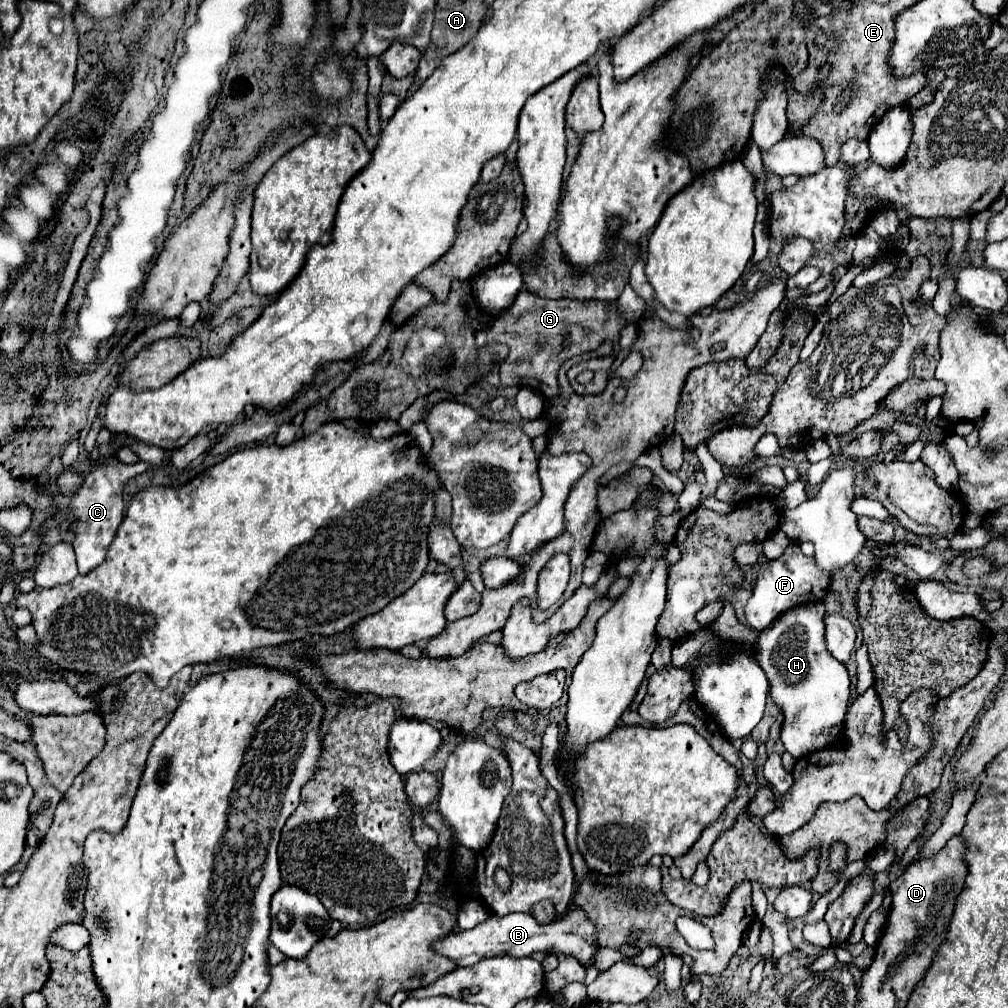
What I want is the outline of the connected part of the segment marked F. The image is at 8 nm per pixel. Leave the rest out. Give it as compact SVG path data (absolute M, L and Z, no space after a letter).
M792 543L780 559L766 561L762 565L762 569L758 571L756 587L746 605L748 625L756 631L764 631L766 627L770 627L776 621L776 617L780 617L780 613L796 607L798 603L820 601L828 593L828 587L830 587L828 575L824 575L824 571L820 571L816 567L812 557L806 557L800 551L798 543Z

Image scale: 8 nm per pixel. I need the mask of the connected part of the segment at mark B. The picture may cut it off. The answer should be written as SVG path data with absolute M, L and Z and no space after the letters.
M570 905L564 919L558 919L556 923L548 923L548 925L540 925L528 913L512 913L506 917L492 915L490 919L486 919L474 929L448 935L444 941L436 943L436 951L444 957L450 957L460 967L470 967L482 959L504 957L504 955L514 959L524 959L524 957L532 957L532 953L536 951L574 957L580 965L586 967L596 957L596 951L600 949L596 939L598 939L598 931L596 931L596 925L588 921L588 913L582 907Z

